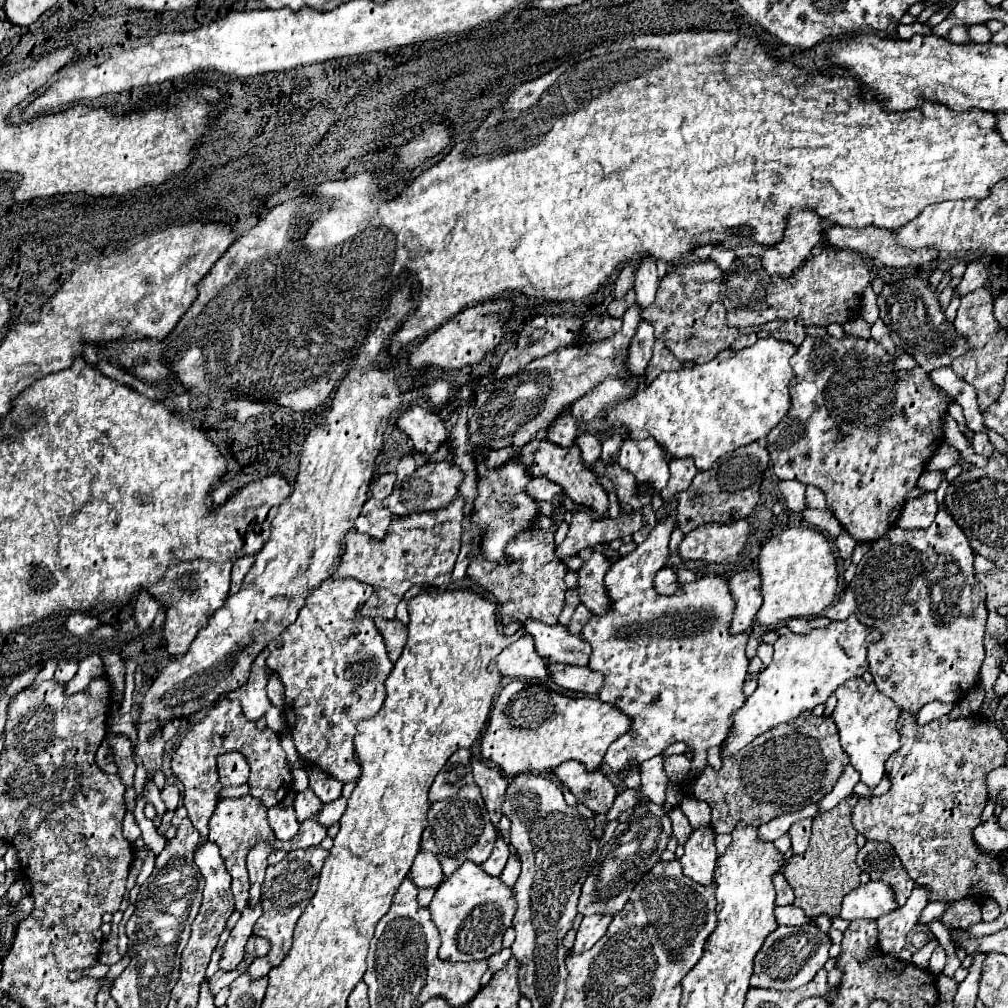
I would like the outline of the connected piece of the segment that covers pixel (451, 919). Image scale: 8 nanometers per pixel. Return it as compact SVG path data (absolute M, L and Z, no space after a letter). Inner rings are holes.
M466 861L442 881L428 909L440 933L438 957L442 961L478 961L502 949L502 935L514 917L514 893L498 877L490 877L480 865Z

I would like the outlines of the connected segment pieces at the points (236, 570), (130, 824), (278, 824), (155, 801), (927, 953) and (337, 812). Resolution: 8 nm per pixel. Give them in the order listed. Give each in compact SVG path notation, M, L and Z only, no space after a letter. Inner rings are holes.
M250 555L240 557L240 559L234 563L234 567L232 567L232 585L230 585L230 595L234 595L234 593L240 589L242 579L246 577L248 569L252 567L252 563L254 563L254 557L250 557Z
M128 811L128 815L124 817L124 837L130 841L130 843L134 843L138 837L140 837L140 829L138 829L138 825L136 825L136 821L134 821L134 815Z
M280 805L268 809L268 821L270 821L270 827L274 829L276 837L282 841L292 839L292 835L296 835L298 827L300 827L300 823L294 815L294 809L284 809Z
M146 783L146 787L144 787L144 797L146 797L148 803L152 803L152 805L156 807L156 813L158 813L158 815L164 815L164 813L166 813L164 803L160 801L160 791L158 791L158 787L156 787L154 783Z
M932 937L932 939L930 939L930 941L928 941L928 943L926 943L923 948L916 950L913 953L911 963L918 968L924 970L927 969L929 967L927 966L929 964L929 959L931 957L932 951L936 948L936 945L938 945L938 941Z
M340 797L340 799L332 801L332 803L322 805L322 809L318 811L318 823L322 827L330 827L330 825L338 823L338 819L344 813L344 809L346 809L346 797Z

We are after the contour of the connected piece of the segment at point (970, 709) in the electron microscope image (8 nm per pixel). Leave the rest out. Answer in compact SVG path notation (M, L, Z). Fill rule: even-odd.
M980 685L976 686L968 696L963 698L946 717L950 719L966 718L976 714L984 700L984 691Z

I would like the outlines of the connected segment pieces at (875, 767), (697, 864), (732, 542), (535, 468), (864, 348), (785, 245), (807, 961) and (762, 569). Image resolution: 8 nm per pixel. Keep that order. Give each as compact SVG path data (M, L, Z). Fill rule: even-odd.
M854 677L836 689L838 705L832 713L832 719L840 733L840 745L850 757L850 765L860 773L860 781L874 789L884 777L886 759L898 749L898 709L890 697L882 695L872 683L866 683L862 677Z
M704 825L692 831L690 839L684 845L684 855L680 857L684 873L700 883L708 885L712 883L714 877L714 867L716 867L716 847L714 847L714 829L712 825Z
M736 521L730 525L700 525L686 533L678 551L684 559L706 563L732 563L748 539L748 523Z
M542 439L538 451L534 453L534 461L532 461L532 465L528 465L526 471L528 471L532 477L544 475L544 477L548 477L550 481L562 485L564 493L566 493L574 503L578 503L578 505L592 507L592 509L596 509L600 515L604 515L606 509L608 509L608 495L604 493L604 489L602 489L602 485L596 481L596 477L582 465L582 457L580 457L576 445L564 449L564 447L552 443L552 441L548 441L548 439Z
M830 335L824 337L806 337L804 343L796 349L792 355L792 369L796 373L792 385L790 385L790 397L792 397L792 407L786 413L786 417L768 433L768 453L770 453L770 463L778 479L794 479L804 485L814 485L820 487L826 495L826 505L828 511L840 521L844 531L850 533L850 537L856 543L874 543L878 537L882 537L888 529L892 529L902 513L902 507L906 503L906 495L916 489L918 477L924 471L924 465L930 461L934 451L944 443L944 433L942 433L942 415L946 413L946 401L950 397L940 397L938 391L932 387L932 381L924 369L918 367L918 363L908 357L908 353L898 351L898 357L888 355L880 343L874 339L860 339L860 337L844 337L844 339L834 339Z
M812 209L790 211L782 241L760 255L760 265L768 275L790 277L792 271L808 259L814 245L822 241L822 219Z
M814 923L806 925L780 925L774 929L760 951L754 957L754 971L750 977L750 987L762 987L762 989L776 989L776 991L794 991L808 981L814 979L818 969L828 961L828 949L832 941L826 933L822 933Z
M810 527L786 529L772 537L758 555L758 573L762 579L764 603L756 613L756 621L764 627L784 625L792 617L818 617L834 601L838 587L832 547L822 533Z

